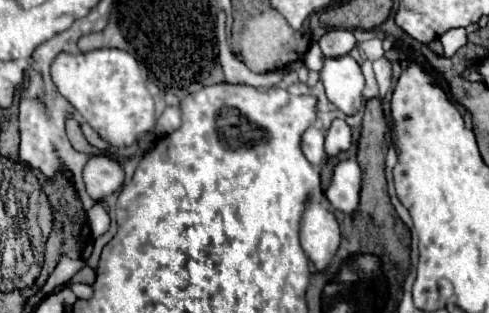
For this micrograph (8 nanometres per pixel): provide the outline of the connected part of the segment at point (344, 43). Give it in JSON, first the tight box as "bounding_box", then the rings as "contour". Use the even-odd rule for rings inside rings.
{"bounding_box":[319,30,357,58],"contour":[[[329,30],[319,38],[319,46],[323,50],[323,56],[329,58],[337,58],[337,56],[345,56],[355,48],[357,40],[353,36],[351,30]]]}

